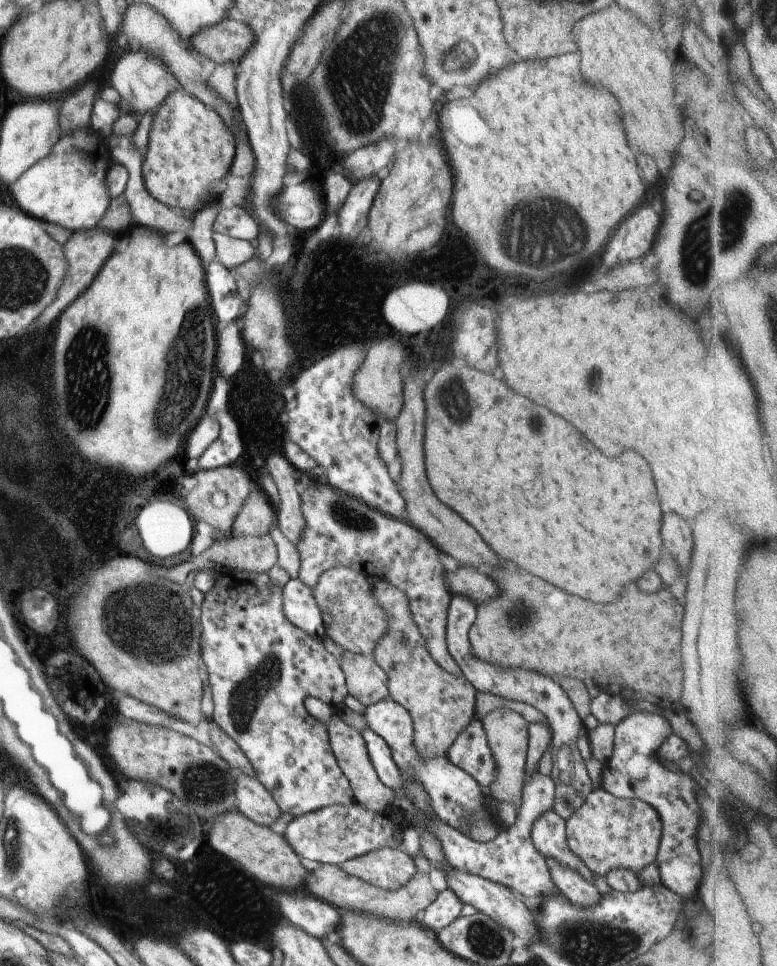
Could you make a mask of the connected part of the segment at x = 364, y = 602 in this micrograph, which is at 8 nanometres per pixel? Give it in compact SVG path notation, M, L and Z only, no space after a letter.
M335 566L326 570L311 590L322 612L325 636L348 652L372 659L374 648L388 632L389 616L372 596L371 585L367 579L362 572L352 567Z

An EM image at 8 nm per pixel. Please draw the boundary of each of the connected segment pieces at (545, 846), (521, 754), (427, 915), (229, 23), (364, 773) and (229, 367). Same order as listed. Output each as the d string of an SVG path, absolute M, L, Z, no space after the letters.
M550 808L546 814L542 814L538 820L534 820L531 828L531 840L534 848L545 856L546 859L554 859L572 870L576 870L582 878L588 882L594 882L596 876L582 864L580 858L576 858L568 844L566 844L566 819L554 808Z
M498 708L486 714L482 724L486 729L488 743L499 766L496 780L492 782L492 786L488 788L487 793L497 800L514 802L516 804L516 818L518 818L518 810L520 810L520 804L522 804L522 787L529 751L529 723L516 710Z
M450 888L438 893L436 900L426 908L419 917L424 927L438 934L443 928L452 924L462 910L463 902Z
M224 18L220 24L204 28L204 32L196 32L196 36L192 36L192 48L214 62L230 58L236 62L250 48L250 44L252 36L248 26L230 18Z
M338 715L330 716L330 720L325 724L328 728L328 736L330 736L332 754L336 756L336 762L348 777L354 791L355 800L360 802L366 810L372 810L372 812L380 812L384 808L389 808L393 802L394 792L386 784L382 784L382 781L376 775L374 766L370 762L365 740L362 738L360 731L348 725Z
M235 322L224 324L224 328L218 332L218 356L216 364L220 374L230 380L234 376L234 370L244 368L246 356L241 332Z

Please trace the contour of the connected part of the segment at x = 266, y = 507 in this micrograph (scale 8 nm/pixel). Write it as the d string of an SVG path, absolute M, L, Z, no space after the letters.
M253 486L250 495L246 496L244 504L236 514L232 536L264 536L269 532L270 526L276 522L277 515L274 514L270 503L258 487Z

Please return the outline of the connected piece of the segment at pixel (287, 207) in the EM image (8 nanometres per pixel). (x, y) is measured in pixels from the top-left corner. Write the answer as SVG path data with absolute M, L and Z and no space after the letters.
M310 182L284 188L275 204L282 220L286 220L286 214L294 214L288 216L288 222L296 222L296 228L305 235L308 232L304 230L315 230L316 226L324 221L324 200L318 188L314 188Z

